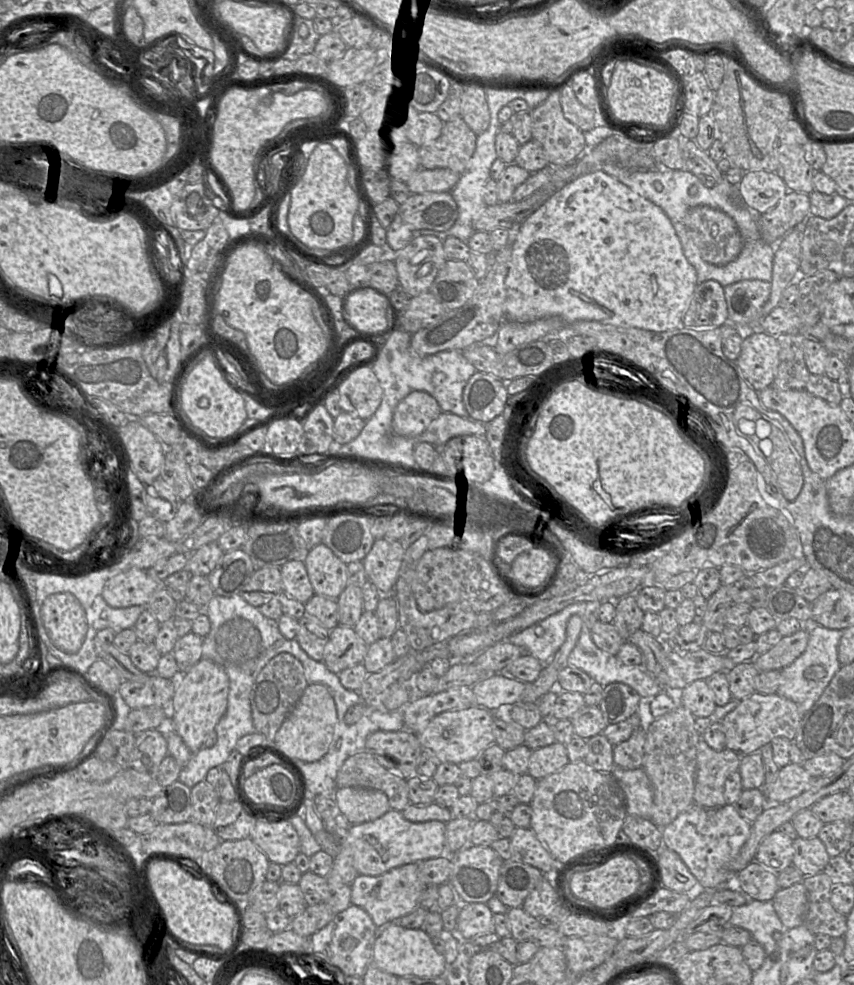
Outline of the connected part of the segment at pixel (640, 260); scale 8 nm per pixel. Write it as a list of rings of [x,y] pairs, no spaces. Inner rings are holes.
[[[602,169],[585,173],[563,185],[542,206],[528,216],[515,231],[511,232],[512,253],[510,267],[505,279],[505,319],[522,323],[542,318],[561,318],[565,323],[592,320],[654,332],[665,332],[683,327],[683,317],[697,286],[697,272],[684,255],[681,241],[672,220],[660,207],[638,195],[627,185],[622,184]]]

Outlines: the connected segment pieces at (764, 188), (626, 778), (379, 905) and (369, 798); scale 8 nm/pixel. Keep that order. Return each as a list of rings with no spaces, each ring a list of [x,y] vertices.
[[[766,170],[744,172],[737,185],[737,194],[742,203],[759,214],[776,206],[788,191],[780,170],[778,172]]]
[[[615,766],[611,774],[618,780],[625,793],[628,815],[651,819],[652,786],[642,767],[623,769]]]
[[[416,863],[393,868],[378,876],[358,875],[351,888],[351,904],[362,908],[371,917],[376,927],[385,927],[411,913],[417,906],[426,885],[418,877]]]
[[[337,788],[333,798],[350,825],[376,820],[391,809],[387,796],[374,789]]]

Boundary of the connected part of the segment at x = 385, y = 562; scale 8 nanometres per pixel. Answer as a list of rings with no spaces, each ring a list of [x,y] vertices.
[[[375,540],[363,559],[367,578],[383,595],[391,595],[400,575],[406,548],[400,541]]]

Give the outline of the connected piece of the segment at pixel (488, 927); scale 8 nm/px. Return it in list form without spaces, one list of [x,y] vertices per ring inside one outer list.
[[[485,903],[461,904],[456,934],[461,940],[473,940],[478,935],[494,933],[493,913]]]

